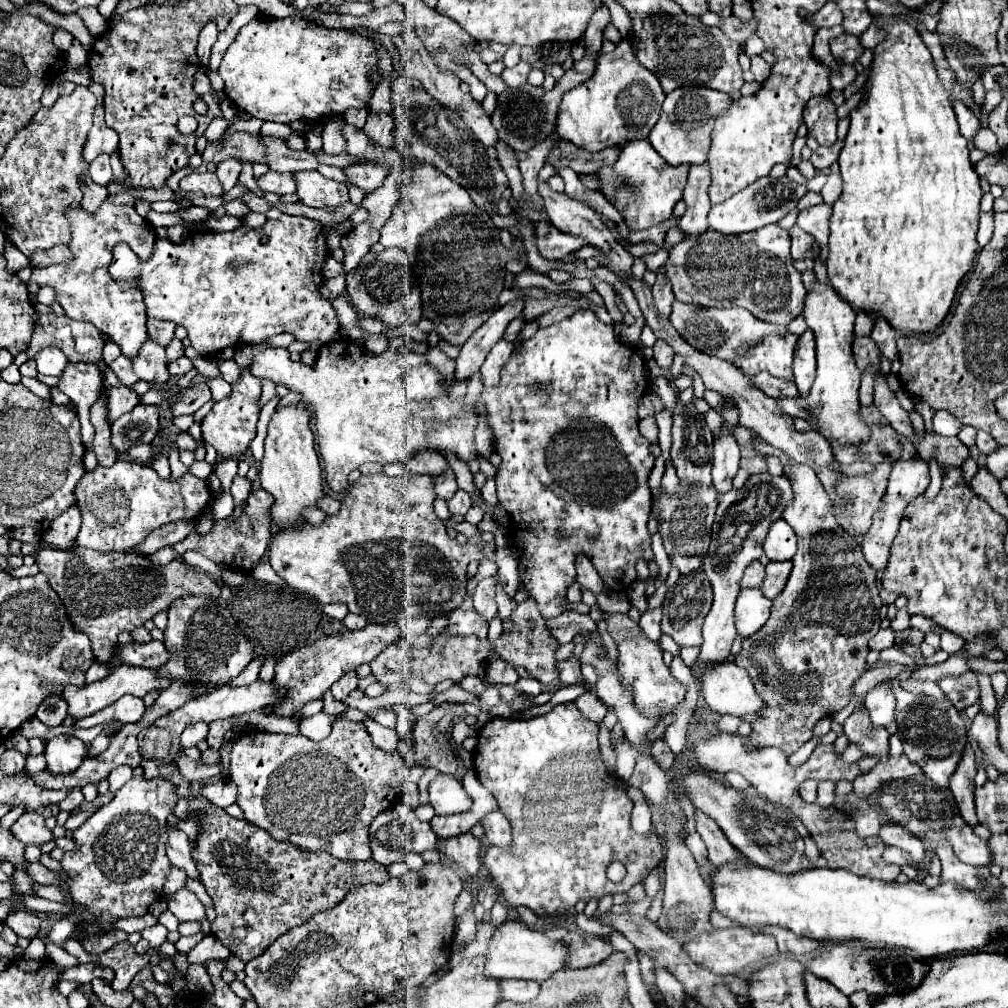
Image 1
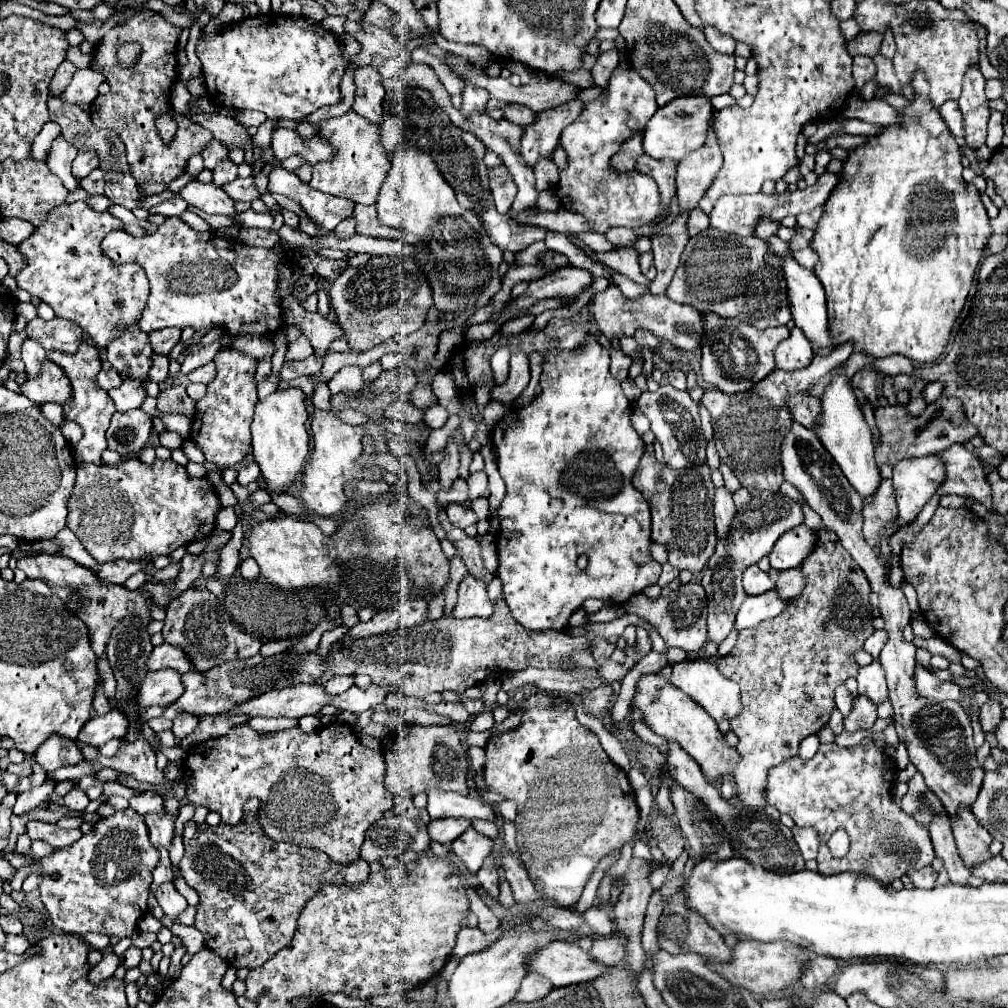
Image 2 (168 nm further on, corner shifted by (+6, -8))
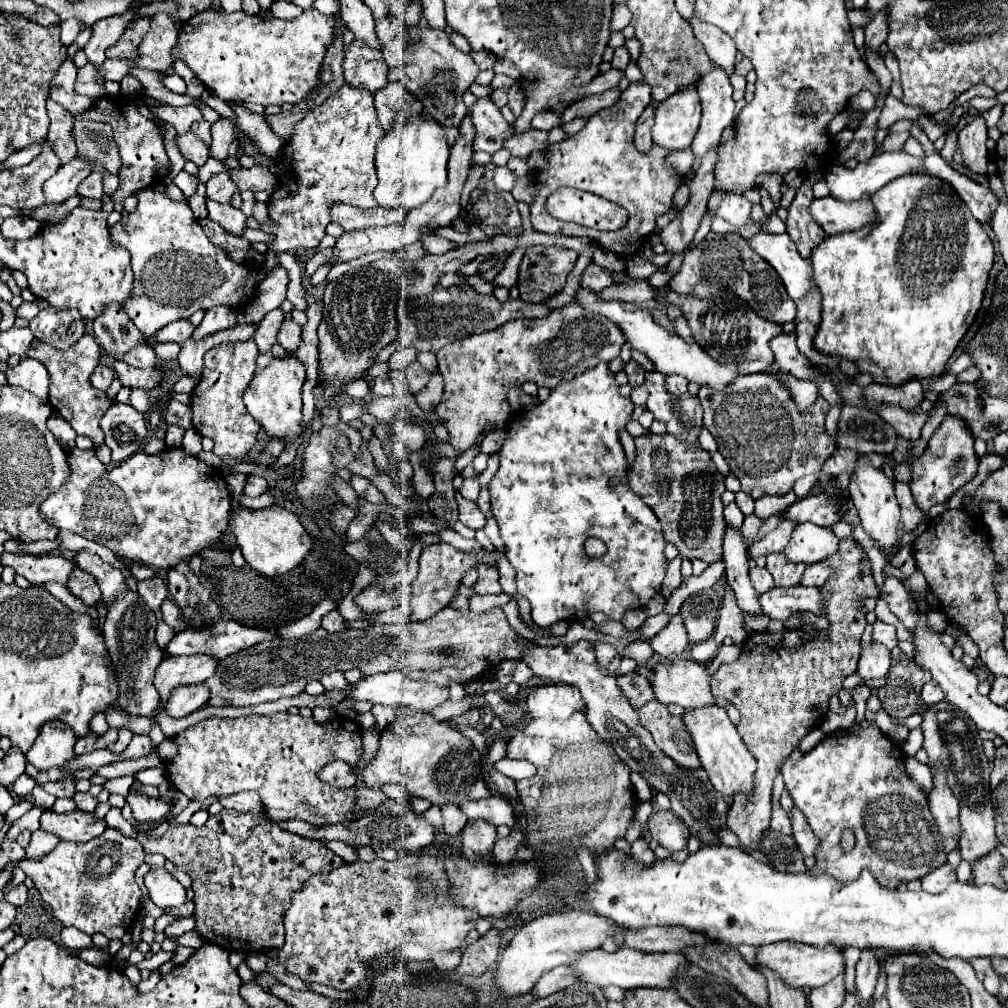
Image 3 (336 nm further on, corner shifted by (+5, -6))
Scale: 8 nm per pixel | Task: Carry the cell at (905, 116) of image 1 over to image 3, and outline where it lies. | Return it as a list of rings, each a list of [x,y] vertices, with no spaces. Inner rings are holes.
[[[924,173],[918,175],[904,175],[882,187],[872,195],[872,203],[876,207],[876,221],[862,227],[860,231],[852,233],[838,233],[838,235],[828,235],[814,251],[812,251],[812,269],[814,269],[814,281],[822,293],[822,321],[818,325],[816,337],[814,337],[814,349],[824,353],[824,355],[834,355],[834,357],[844,357],[852,363],[856,363],[860,373],[872,375],[874,383],[880,385],[904,385],[910,379],[924,379],[924,377],[940,377],[946,371],[946,363],[956,351],[958,343],[966,335],[966,331],[972,327],[974,319],[978,317],[978,311],[984,301],[984,291],[988,285],[990,269],[994,265],[994,245],[988,237],[988,233],[982,229],[982,225],[968,213],[968,207],[960,197],[938,177],[928,177]]]

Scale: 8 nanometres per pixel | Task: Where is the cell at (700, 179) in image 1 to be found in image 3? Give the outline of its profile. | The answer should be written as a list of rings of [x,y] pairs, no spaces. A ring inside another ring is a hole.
[[[720,67],[706,73],[696,83],[696,89],[702,99],[702,123],[694,137],[692,151],[702,159],[706,151],[720,141],[722,131],[734,123],[734,99],[730,79]]]

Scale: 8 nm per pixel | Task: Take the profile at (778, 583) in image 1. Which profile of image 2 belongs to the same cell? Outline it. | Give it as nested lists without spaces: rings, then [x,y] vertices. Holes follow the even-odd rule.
[[[787,569],[787,571],[779,573],[779,579],[775,581],[773,591],[777,595],[783,595],[783,599],[791,599],[791,597],[801,593],[803,583],[805,583],[805,579],[803,579],[803,573],[799,569]]]

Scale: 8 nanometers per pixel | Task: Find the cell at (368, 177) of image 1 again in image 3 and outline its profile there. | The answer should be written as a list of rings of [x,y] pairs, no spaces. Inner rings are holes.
[[[344,83],[334,97],[328,97],[294,125],[292,137],[288,139],[280,159],[294,175],[298,189],[284,199],[268,201],[268,217],[274,225],[262,223],[260,229],[274,235],[276,241],[274,247],[264,255],[266,261],[260,269],[260,281],[278,263],[278,253],[296,247],[314,249],[320,245],[326,235],[330,207],[334,203],[346,203],[358,209],[378,207],[372,191],[378,181],[374,169],[374,147],[380,137],[382,129],[376,119],[372,95],[364,93],[364,89],[352,89],[348,83]]]

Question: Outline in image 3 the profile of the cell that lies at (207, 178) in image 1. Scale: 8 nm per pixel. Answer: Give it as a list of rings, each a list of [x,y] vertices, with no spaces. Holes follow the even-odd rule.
[[[208,201],[208,217],[212,221],[216,221],[224,231],[238,235],[238,237],[248,229],[246,227],[246,215],[228,203],[222,205],[216,201]]]

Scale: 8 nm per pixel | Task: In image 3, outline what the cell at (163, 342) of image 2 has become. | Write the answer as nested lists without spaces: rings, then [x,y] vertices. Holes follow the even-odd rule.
[[[180,319],[180,321],[170,323],[170,325],[166,325],[164,329],[160,329],[160,331],[154,335],[154,339],[180,343],[180,341],[184,341],[184,339],[190,339],[192,333],[194,333],[194,329],[196,329],[196,327],[194,327],[188,319]]]

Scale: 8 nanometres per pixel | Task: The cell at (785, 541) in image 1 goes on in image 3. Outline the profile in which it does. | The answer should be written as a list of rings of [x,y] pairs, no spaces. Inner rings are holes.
[[[798,525],[786,545],[784,553],[794,563],[818,563],[826,561],[832,553],[836,553],[840,539],[832,533],[832,529],[824,529],[818,525]]]

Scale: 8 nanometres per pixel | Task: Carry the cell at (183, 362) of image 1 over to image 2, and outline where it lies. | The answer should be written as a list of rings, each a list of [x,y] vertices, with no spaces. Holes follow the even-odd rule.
[[[153,355],[153,367],[151,367],[149,379],[161,383],[167,377],[169,377],[169,359],[163,357],[163,355]]]

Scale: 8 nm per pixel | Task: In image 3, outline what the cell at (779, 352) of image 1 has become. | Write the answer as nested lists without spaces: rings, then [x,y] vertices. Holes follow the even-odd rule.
[[[670,291],[668,301],[682,311],[682,315],[688,321],[688,327],[692,329],[694,339],[716,361],[738,363],[740,371],[746,375],[760,373],[766,365],[770,365],[774,361],[774,353],[770,349],[770,339],[780,335],[782,327],[758,317],[746,301],[740,301],[740,297],[736,297],[732,293],[722,293],[720,297],[698,299],[698,297],[682,297],[682,295],[676,295]]]

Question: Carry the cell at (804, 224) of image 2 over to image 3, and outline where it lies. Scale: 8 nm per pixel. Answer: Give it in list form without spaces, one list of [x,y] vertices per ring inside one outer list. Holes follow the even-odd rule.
[[[834,197],[814,199],[810,205],[812,217],[822,225],[826,235],[836,235],[844,231],[856,231],[868,225],[868,221],[876,219],[874,205],[868,197],[860,197],[860,201],[836,201]]]

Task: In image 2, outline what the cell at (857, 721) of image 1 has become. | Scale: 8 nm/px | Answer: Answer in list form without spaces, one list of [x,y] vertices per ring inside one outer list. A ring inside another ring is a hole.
[[[859,695],[853,703],[853,711],[845,717],[845,729],[847,731],[871,731],[877,719],[877,707],[863,695]]]

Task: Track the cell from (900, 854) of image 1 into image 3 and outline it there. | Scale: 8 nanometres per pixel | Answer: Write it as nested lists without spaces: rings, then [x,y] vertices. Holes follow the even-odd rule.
[[[942,865],[940,869],[934,869],[926,877],[922,877],[922,889],[928,893],[942,893],[950,883],[956,881],[956,871],[952,865]]]

